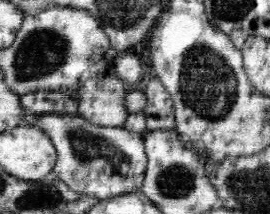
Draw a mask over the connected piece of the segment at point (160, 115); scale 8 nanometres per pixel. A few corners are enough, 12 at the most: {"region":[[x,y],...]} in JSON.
{"region":[[160,79],[138,85],[146,130],[176,131],[174,105]]}

